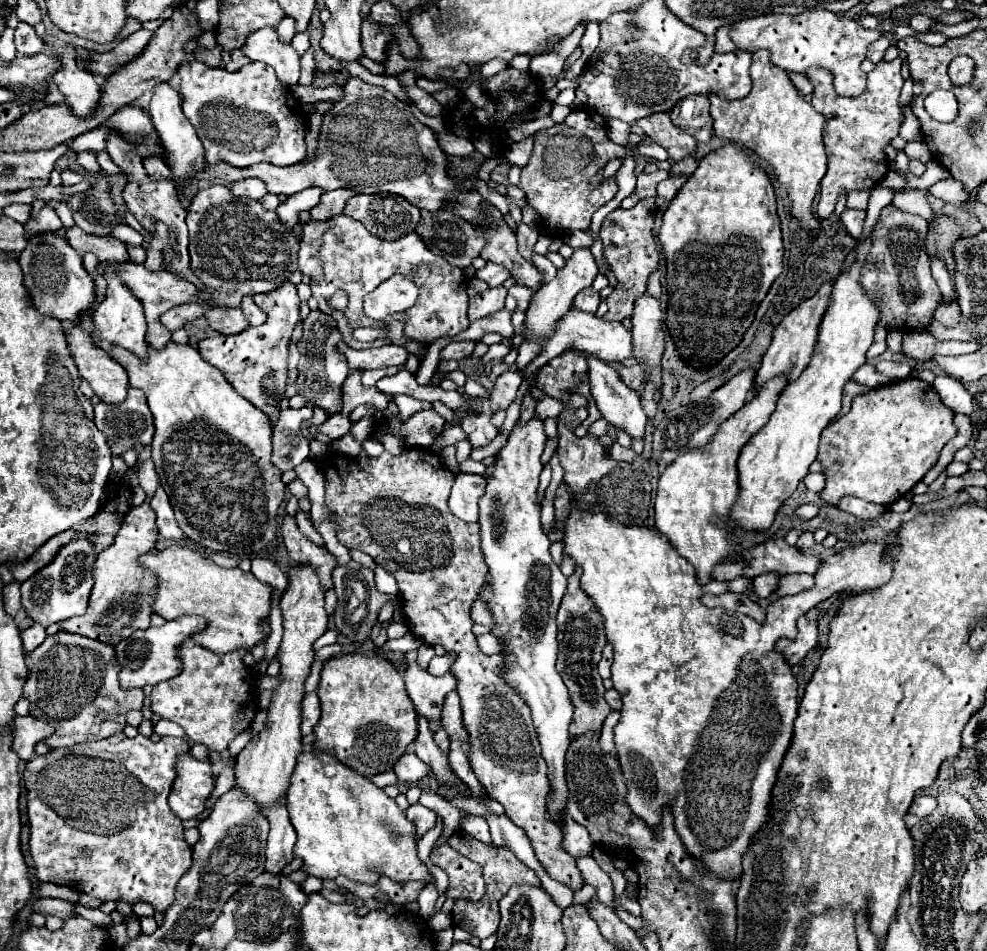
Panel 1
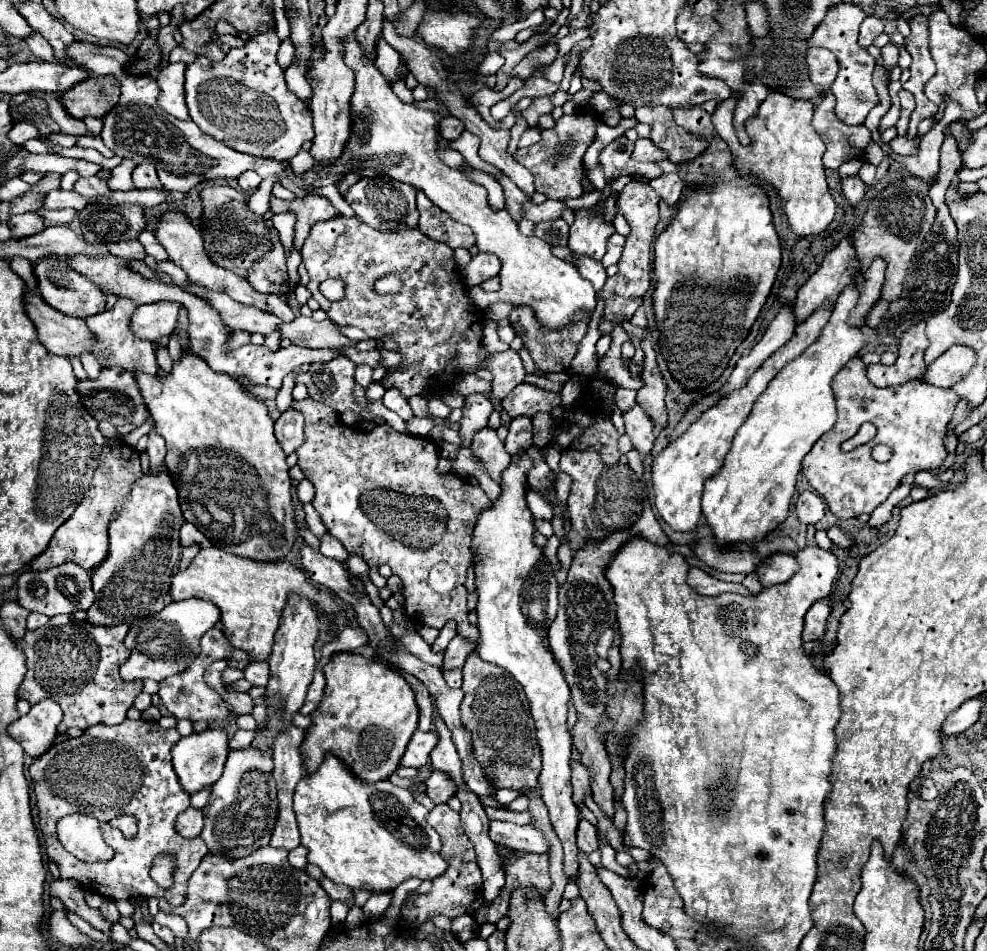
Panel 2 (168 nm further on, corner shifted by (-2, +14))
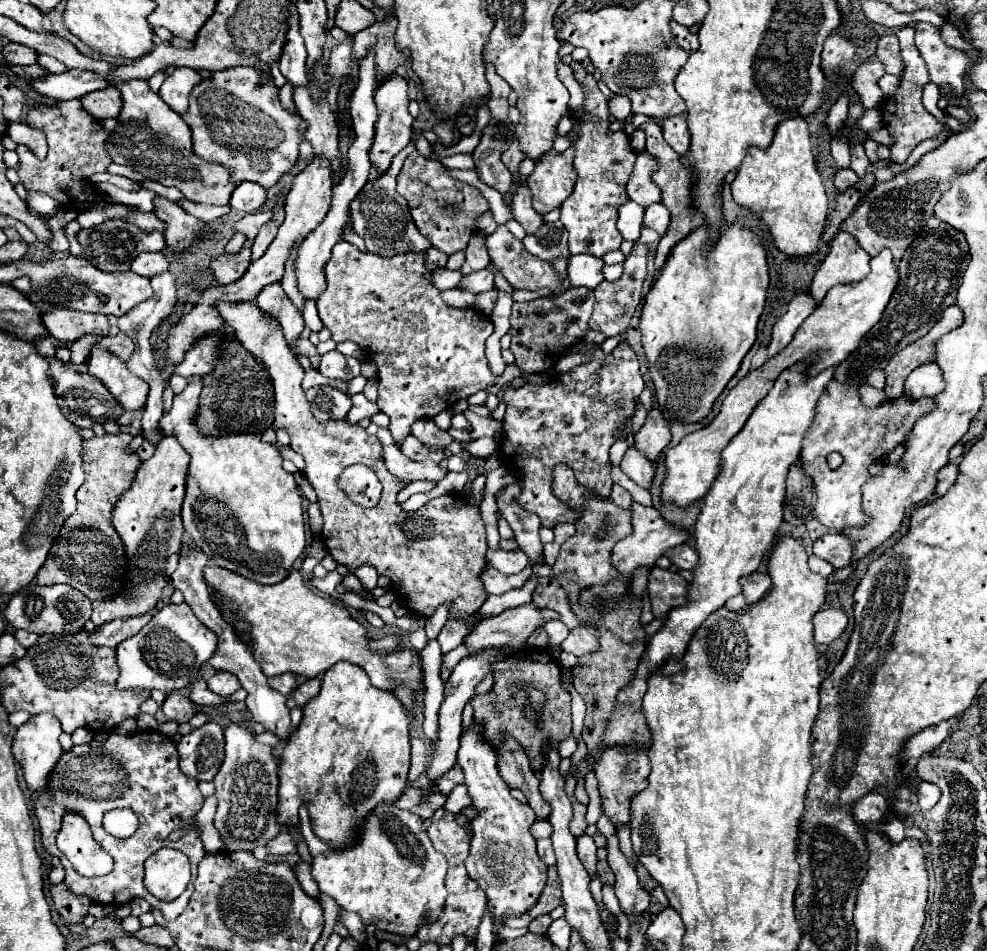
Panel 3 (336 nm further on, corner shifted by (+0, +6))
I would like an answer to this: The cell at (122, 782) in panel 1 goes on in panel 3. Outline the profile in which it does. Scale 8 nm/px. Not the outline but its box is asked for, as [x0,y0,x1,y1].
[34,731,206,919]

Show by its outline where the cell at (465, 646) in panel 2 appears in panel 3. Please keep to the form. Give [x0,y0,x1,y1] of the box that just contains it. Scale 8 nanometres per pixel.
[464,603,560,649]

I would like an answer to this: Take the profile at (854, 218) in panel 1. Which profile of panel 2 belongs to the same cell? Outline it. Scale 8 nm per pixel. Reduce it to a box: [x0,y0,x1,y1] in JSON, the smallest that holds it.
[842,177,866,205]

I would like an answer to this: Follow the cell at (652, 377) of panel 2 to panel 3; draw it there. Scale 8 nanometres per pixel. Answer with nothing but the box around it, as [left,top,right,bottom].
[634,407,672,463]

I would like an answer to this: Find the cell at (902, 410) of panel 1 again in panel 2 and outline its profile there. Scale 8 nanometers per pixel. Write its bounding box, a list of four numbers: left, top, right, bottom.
[802,357,958,519]

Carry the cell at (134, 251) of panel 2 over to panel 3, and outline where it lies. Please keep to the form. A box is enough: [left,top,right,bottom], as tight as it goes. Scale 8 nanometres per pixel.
[132,253,170,277]

